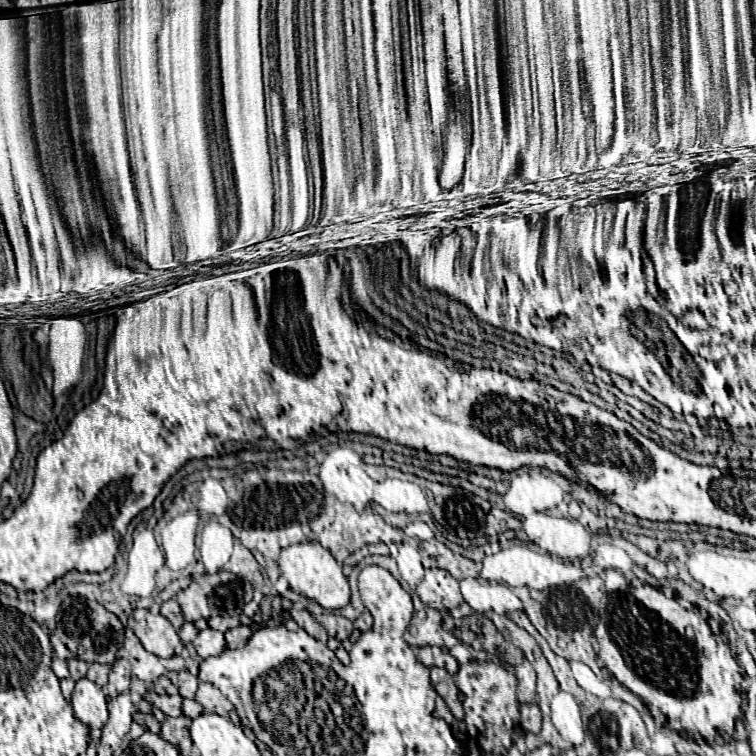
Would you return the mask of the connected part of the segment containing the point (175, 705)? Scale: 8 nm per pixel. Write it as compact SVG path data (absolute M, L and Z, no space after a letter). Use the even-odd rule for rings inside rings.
M146 692L144 694L144 700L150 702L154 708L160 708L166 716L180 716L180 704L182 704L182 698L180 696L158 696L156 692Z

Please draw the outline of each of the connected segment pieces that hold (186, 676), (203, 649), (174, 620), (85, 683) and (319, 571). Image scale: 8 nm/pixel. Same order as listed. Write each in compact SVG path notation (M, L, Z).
M188 670L178 672L178 690L180 690L180 696L194 698L194 694L198 690L198 678L192 676Z
M206 628L206 630L198 632L198 636L196 636L196 640L192 644L194 644L198 656L202 656L202 658L218 656L226 648L224 634L218 632L218 630L212 630L212 628Z
M174 598L162 604L162 608L160 608L160 614L162 614L164 618L168 618L168 620L170 620L170 624L172 624L176 630L178 630L178 628L184 624L184 616L182 616L180 604L178 604Z
M82 678L76 682L72 692L72 708L74 708L76 720L86 724L94 734L98 734L104 728L110 716L102 688L90 682L88 678Z
M318 542L288 546L286 550L282 550L278 566L294 592L318 602L322 608L340 610L350 602L350 586L348 586L348 578L342 574L342 564L338 564L334 556Z

